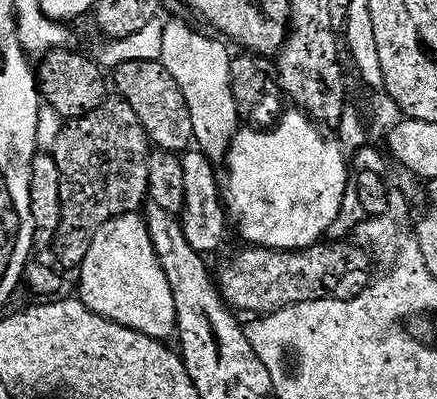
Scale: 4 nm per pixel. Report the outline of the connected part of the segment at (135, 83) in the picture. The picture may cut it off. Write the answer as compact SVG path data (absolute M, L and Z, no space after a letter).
M161 61L120 63L116 68L111 73L112 84L116 92L117 89L121 92L120 100L131 103L139 115L139 123L143 123L150 142L162 153L184 154L194 144L191 111L187 111L187 99L183 99L183 91L179 91L179 83L175 83L171 71Z

